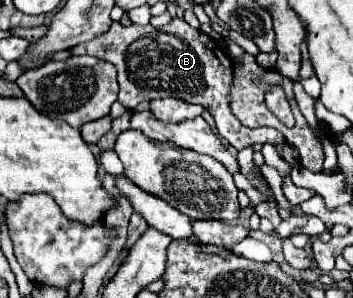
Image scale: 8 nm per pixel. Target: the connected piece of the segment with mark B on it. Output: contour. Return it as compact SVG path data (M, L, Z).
M172 18L172 22L162 28L154 28L150 24L132 24L124 28L120 22L114 22L106 34L72 48L72 52L90 54L116 66L120 84L118 102L128 110L134 110L134 106L140 102L150 102L154 98L178 98L204 106L212 114L218 134L226 138L236 150L256 142L270 142L273 145L284 142L284 136L274 128L238 126L238 118L234 118L230 112L226 98L232 84L232 58L220 42L212 40L200 30L194 30L182 18Z

